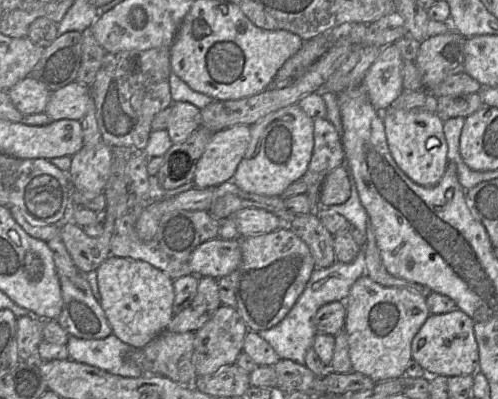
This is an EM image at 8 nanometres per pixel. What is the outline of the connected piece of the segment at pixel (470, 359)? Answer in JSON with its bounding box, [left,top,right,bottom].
[412,310,479,376]

